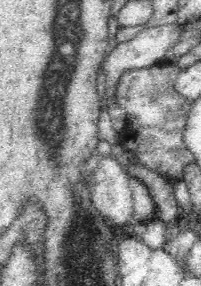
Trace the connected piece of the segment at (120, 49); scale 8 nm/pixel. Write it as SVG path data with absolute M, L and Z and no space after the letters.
M169 24L157 27L143 28L133 39L119 43L112 52L101 61L102 70L106 75L106 100L108 105L108 113L113 129L119 133L127 123L126 111L116 101L116 85L120 80L121 74L127 73L129 70L145 69L154 65L166 63L165 53L174 45L179 43L183 33L181 24Z

